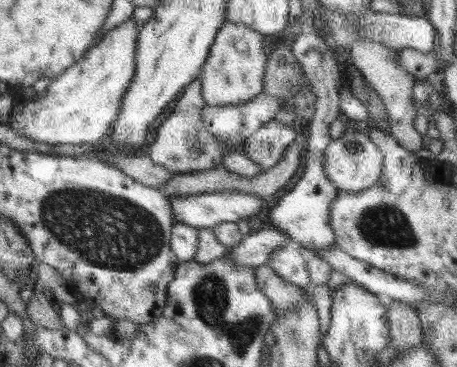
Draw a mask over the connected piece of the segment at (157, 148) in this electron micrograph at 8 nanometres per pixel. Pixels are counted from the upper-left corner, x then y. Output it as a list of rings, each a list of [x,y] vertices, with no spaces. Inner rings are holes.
[[[200,75],[190,82],[176,99],[174,112],[151,135],[151,140],[147,144],[146,150],[150,159],[158,165],[163,165],[168,171],[174,174],[186,174],[188,172],[201,172],[221,167],[221,159],[224,149],[228,149],[221,144],[218,147],[214,143],[216,138],[207,131],[203,124],[201,113],[206,106],[201,96]]]

